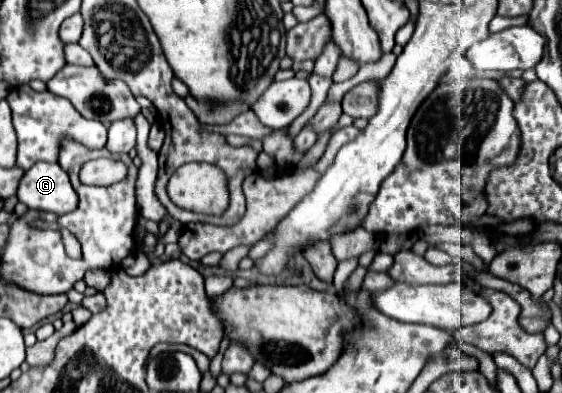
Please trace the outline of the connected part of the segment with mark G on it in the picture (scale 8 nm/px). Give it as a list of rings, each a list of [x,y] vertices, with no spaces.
[[[36,162],[26,170],[16,196],[28,208],[54,214],[66,214],[78,206],[78,196],[68,174],[58,164],[50,162]]]

